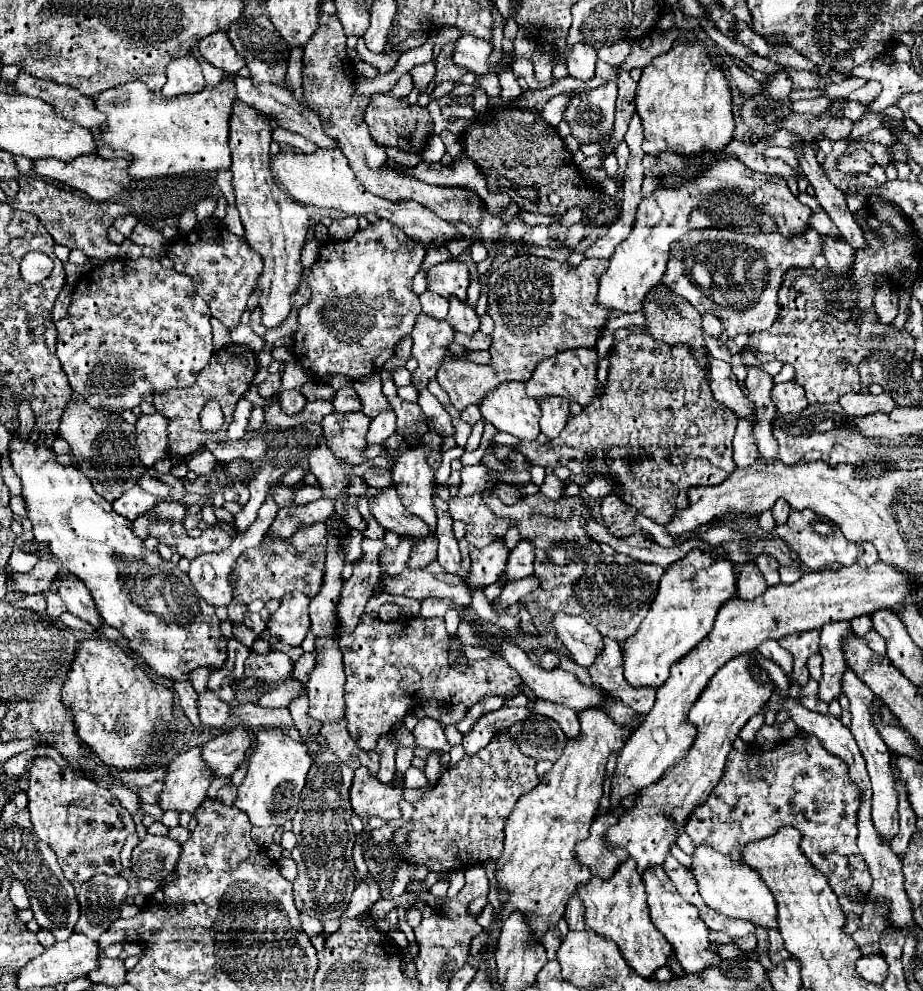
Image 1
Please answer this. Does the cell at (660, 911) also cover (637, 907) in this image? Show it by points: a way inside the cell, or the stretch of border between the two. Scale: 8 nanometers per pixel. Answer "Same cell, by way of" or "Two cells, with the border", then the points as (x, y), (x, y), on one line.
Two cells, with the border (642, 875), (646, 887), (647, 901), (653, 925), (657, 927), (657, 929), (665, 936), (666, 942), (669, 942), (670, 946), (673, 946), (674, 958)

